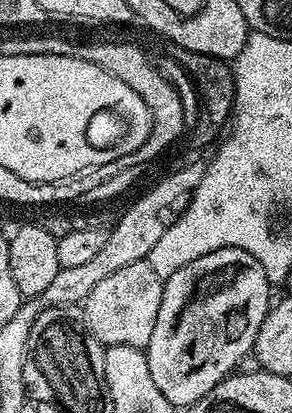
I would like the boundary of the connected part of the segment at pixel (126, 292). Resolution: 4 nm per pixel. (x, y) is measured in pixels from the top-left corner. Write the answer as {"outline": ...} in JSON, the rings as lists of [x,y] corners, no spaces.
{"outline":[[[145,261],[125,265],[125,269],[117,269],[117,273],[112,273],[110,277],[105,277],[105,281],[100,281],[94,287],[93,293],[89,293],[89,297],[82,303],[82,322],[86,330],[107,347],[127,345],[146,348],[149,337],[153,337],[157,309],[161,309],[163,285],[164,280],[159,279]]]}

